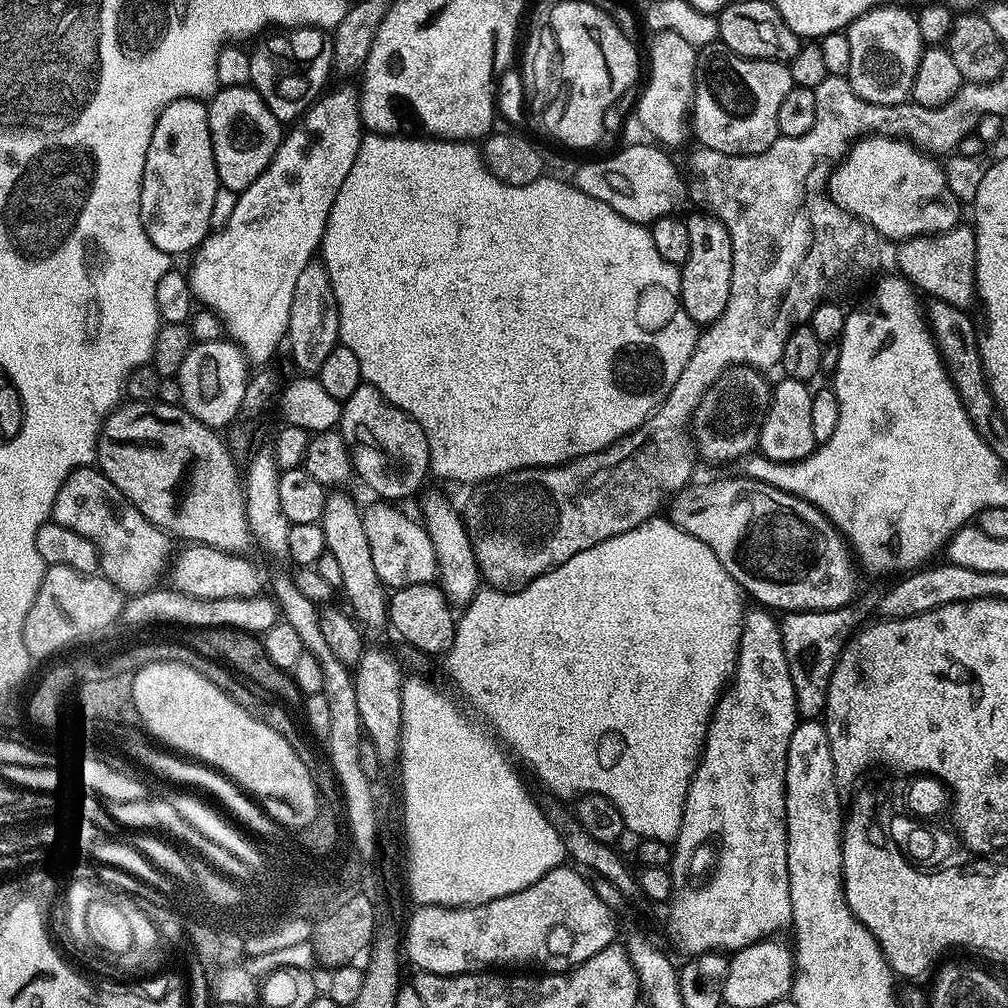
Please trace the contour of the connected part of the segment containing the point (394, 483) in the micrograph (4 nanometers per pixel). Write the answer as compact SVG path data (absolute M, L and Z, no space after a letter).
M361 383L350 398L343 401L340 409L340 423L338 431L343 436L348 453L352 456L352 466L355 475L360 476L360 480L372 492L377 492L377 497L388 502L400 502L407 496L412 496L424 484L424 479L429 479L430 450L426 442L426 434L422 434L422 426L414 422L398 406L394 406L388 401L373 384Z

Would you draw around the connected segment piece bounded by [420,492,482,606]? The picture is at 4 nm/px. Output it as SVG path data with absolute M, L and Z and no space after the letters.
M432 492L420 508L424 511L422 515L425 528L430 534L430 542L434 542L434 554L438 562L438 587L448 597L453 605L463 606L469 604L482 587L480 567L476 564L476 555L472 549L472 540L468 536L463 515L452 509L452 504L444 496Z

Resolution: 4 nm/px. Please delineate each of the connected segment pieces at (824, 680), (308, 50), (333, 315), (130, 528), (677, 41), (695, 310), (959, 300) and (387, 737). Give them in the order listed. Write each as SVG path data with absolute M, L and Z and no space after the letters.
M845 606L830 611L791 612L781 619L783 650L790 667L791 681L794 683L797 715L801 719L819 719L824 713L833 670L845 644L859 625L854 609L855 607Z
M288 26L283 30L269 31L260 39L255 41L256 49L251 49L250 52L251 86L281 122L295 121L325 91L328 71L331 73L334 68L332 37L323 28Z
M318 262L308 264L298 276L294 297L290 306L287 344L295 366L303 375L317 375L330 351L338 346L340 336L340 316L337 314L336 299L330 286L328 272Z
M99 467L76 468L62 482L62 490L58 490L58 498L54 498L51 519L55 523L66 526L66 530L74 530L74 534L82 534L88 540L96 543L96 549L100 551L99 571L105 578L125 594L143 592L157 583L160 566L167 563L169 537L160 529L155 528L144 515L128 501L110 482L105 478Z
M657 32L646 52L648 85L640 96L640 105L634 108L647 135L657 145L676 148L690 140L690 113L696 98L696 57L698 50L686 38L669 32Z
M711 214L687 217L690 230L690 258L680 268L680 301L686 314L698 326L712 324L730 302L734 254L730 236L722 222Z
M957 226L948 232L935 236L915 236L912 240L903 241L896 252L896 264L901 273L921 293L929 292L929 297L946 302L955 308L971 309L971 304L977 303L976 290L976 233L971 227Z
M365 647L362 658L354 665L354 679L358 694L358 714L363 735L378 750L381 765L395 765L400 759L402 738L402 675L396 660L384 648Z

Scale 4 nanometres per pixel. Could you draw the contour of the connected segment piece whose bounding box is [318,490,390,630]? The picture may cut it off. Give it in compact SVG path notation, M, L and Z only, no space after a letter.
M336 490L329 495L318 522L326 534L327 555L333 556L342 570L342 593L348 599L347 607L357 625L364 630L385 627L388 624L390 596L378 578L378 570L374 570L374 557L370 555L370 542L366 539L361 505L356 505L346 493L344 490Z

